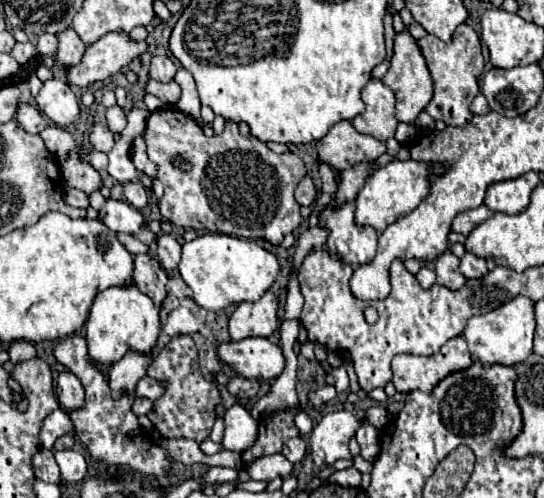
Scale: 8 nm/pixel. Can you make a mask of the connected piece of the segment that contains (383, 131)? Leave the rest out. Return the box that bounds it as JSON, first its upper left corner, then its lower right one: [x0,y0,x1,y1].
[351,81,397,141]

